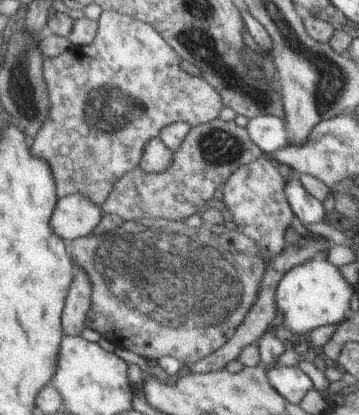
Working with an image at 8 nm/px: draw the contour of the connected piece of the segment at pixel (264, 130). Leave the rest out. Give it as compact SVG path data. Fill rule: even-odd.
M270 114L248 119L245 126L249 140L260 148L264 155L270 155L287 145L283 120Z

